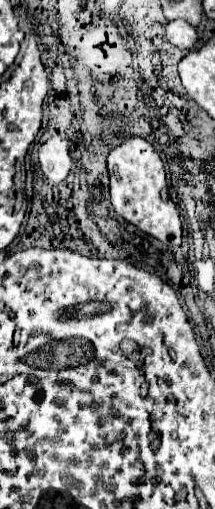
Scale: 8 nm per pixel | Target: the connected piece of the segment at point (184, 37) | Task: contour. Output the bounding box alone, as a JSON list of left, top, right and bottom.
[167,20,199,52]

